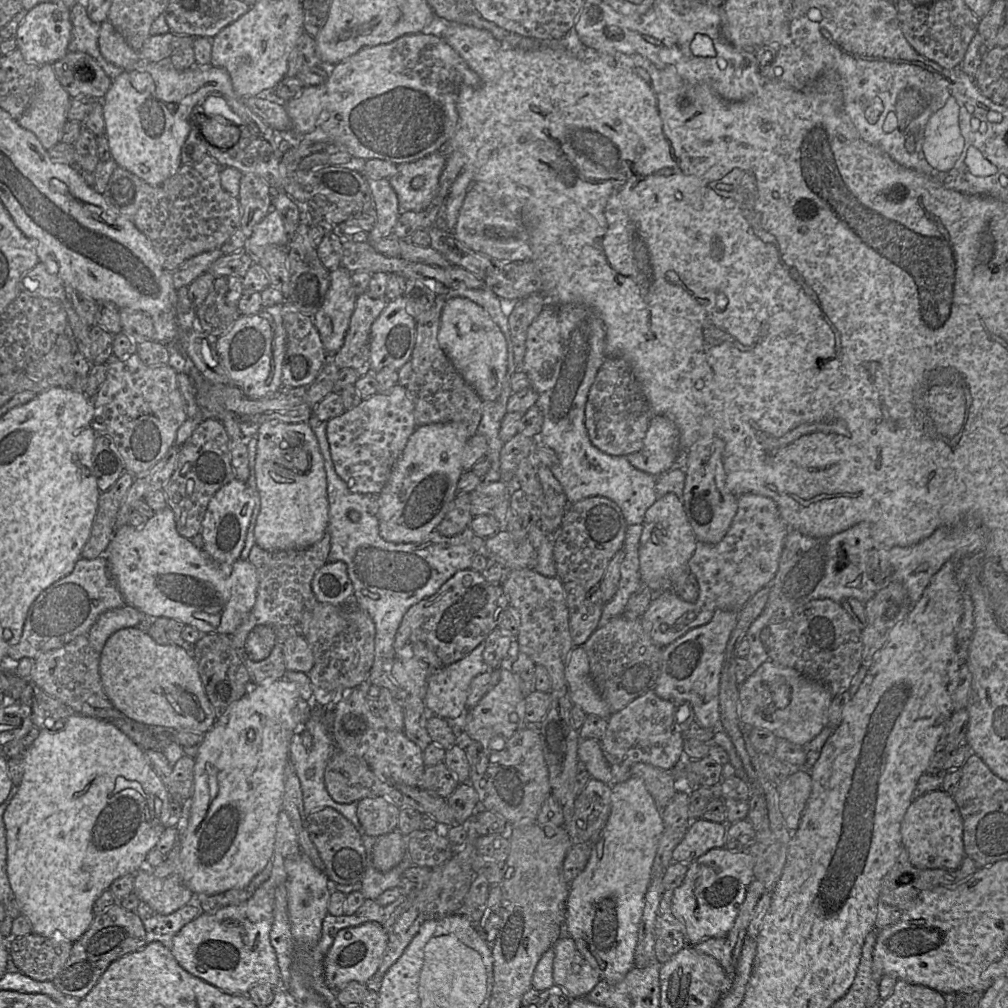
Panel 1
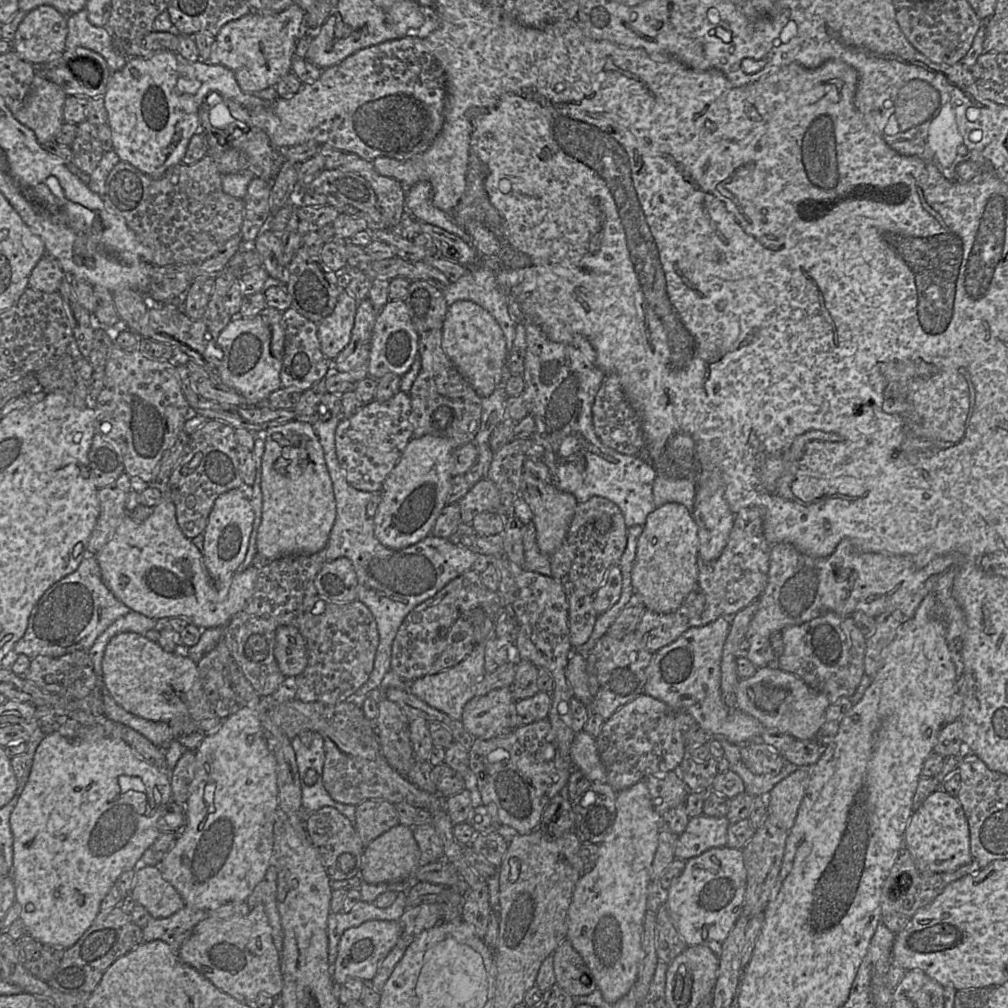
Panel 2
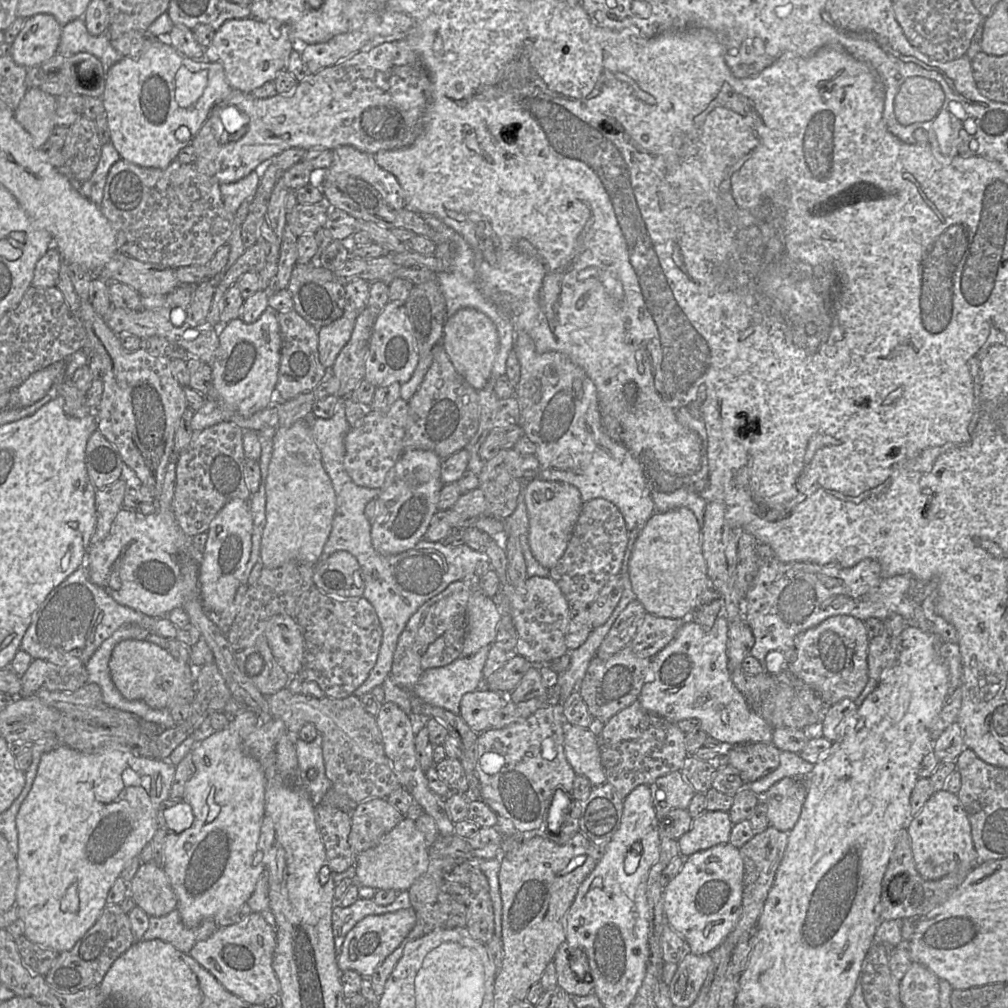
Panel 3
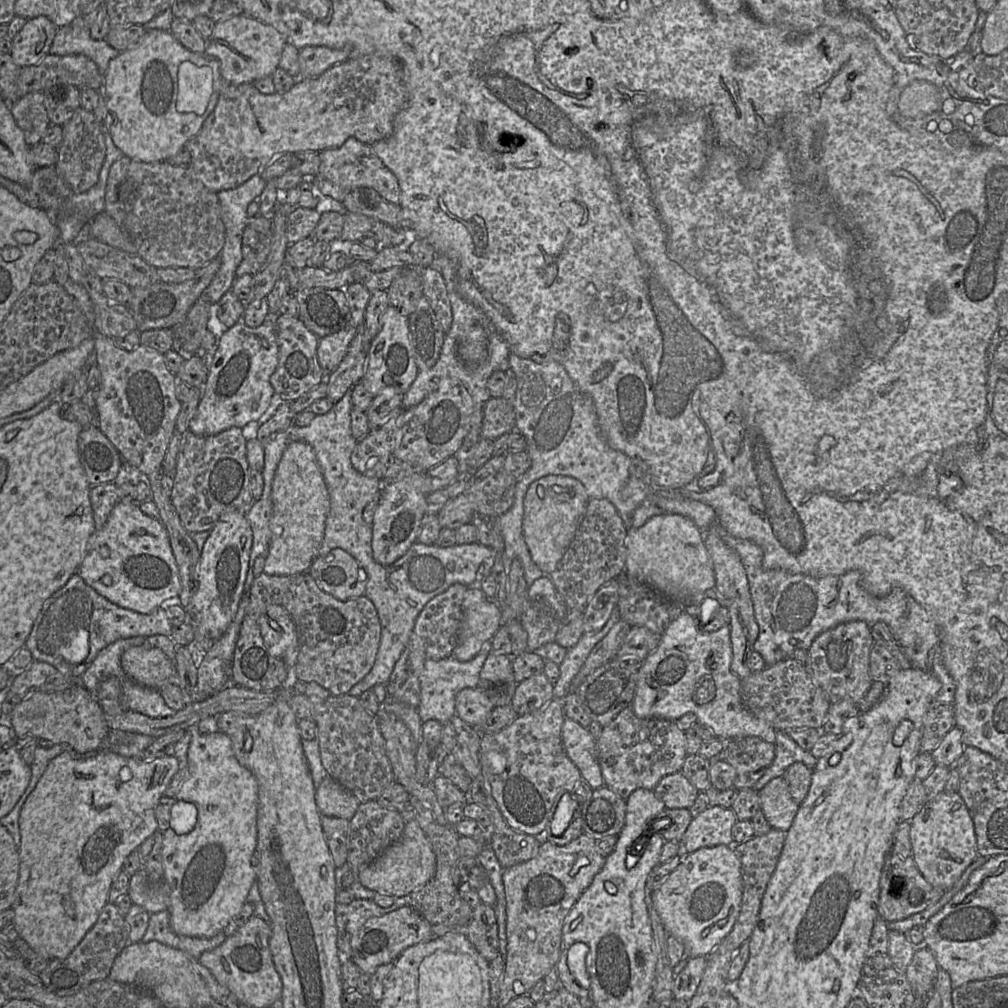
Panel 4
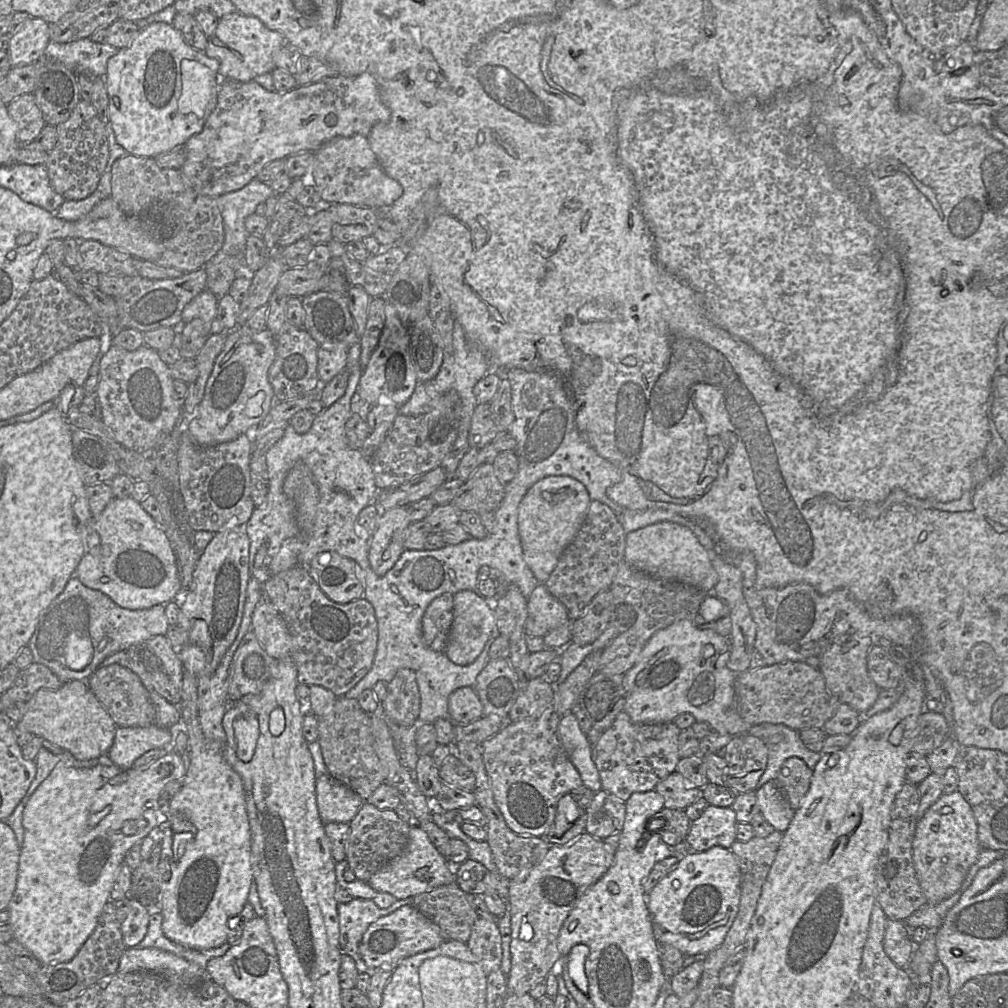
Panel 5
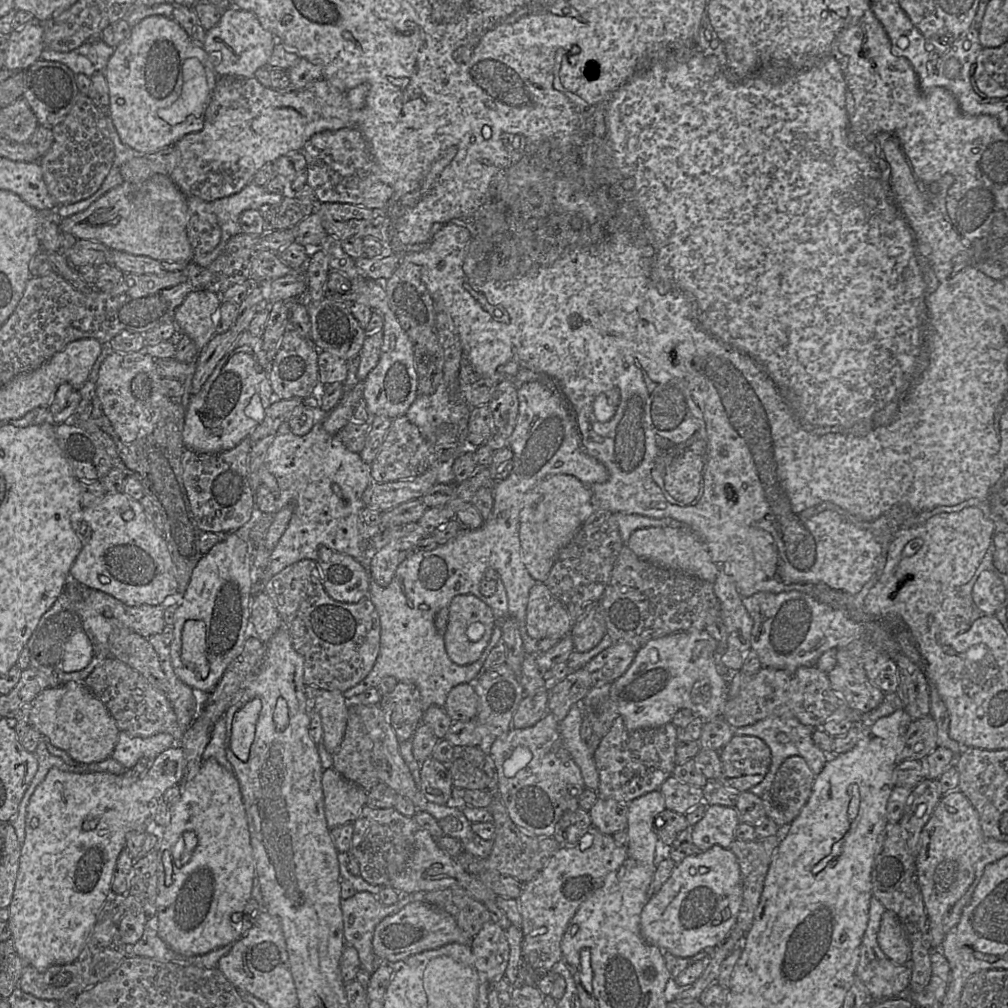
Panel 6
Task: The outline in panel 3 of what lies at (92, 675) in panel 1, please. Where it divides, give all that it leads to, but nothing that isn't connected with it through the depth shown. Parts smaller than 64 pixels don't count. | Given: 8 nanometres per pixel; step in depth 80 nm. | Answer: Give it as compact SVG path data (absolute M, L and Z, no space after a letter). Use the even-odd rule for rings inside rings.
M33 659L21 676L20 696L35 696L39 690L73 692L87 683L84 664L59 666L43 659Z

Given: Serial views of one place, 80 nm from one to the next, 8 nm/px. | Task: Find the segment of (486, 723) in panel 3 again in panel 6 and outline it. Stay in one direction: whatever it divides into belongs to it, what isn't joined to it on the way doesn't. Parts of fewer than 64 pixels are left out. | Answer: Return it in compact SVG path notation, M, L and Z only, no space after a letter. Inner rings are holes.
M463 683L452 688L448 693L444 709L453 722L476 719L479 700L474 684Z

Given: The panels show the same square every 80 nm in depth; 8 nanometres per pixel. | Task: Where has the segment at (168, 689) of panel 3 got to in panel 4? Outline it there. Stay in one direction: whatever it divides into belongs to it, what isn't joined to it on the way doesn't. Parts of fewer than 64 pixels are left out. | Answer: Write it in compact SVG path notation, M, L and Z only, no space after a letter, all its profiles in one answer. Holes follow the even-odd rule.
M146 641L143 645L128 648L121 656L121 667L125 674L134 682L153 689L166 683L175 683L176 665L159 648L150 646Z

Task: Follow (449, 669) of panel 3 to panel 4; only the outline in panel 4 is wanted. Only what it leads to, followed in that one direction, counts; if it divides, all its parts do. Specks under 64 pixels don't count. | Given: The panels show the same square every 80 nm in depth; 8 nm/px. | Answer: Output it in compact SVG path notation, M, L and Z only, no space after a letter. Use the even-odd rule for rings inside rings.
M493 640L487 641L481 651L470 661L460 662L454 657L441 660L427 660L420 675L420 704L418 713L421 721L437 720L449 723L451 718L456 715L455 699L459 691L465 688L476 688L479 685L480 672L491 653Z

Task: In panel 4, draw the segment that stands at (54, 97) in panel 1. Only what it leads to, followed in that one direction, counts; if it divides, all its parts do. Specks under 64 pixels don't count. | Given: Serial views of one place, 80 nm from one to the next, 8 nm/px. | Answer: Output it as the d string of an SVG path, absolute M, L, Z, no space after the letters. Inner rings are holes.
M30 92L10 104L11 113L24 132L26 143L31 147L41 142L50 120L44 104L43 92Z

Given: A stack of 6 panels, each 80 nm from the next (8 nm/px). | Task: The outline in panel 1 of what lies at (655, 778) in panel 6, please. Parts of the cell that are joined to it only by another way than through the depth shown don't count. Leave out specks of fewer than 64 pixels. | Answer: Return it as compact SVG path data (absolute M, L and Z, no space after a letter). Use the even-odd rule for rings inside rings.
M649 690L607 719L608 726L600 744L611 769L611 785L628 780L632 776L632 766L638 762L665 771L676 766L684 753L684 733L679 731L676 723L675 707L674 702L664 700L654 690Z

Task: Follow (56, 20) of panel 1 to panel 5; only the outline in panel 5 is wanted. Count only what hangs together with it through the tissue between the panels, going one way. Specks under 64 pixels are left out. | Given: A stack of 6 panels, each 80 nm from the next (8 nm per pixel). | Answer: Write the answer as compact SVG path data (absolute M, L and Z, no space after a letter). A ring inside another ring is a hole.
M29 17L22 28L10 38L7 53L11 67L42 60L49 41L49 24L41 18Z

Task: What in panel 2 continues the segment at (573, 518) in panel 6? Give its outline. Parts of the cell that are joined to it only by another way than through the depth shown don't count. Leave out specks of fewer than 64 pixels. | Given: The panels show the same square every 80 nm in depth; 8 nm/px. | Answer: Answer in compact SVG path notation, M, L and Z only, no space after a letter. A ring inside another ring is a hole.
M525 471L522 473L520 494L533 513L537 545L541 553L550 557L564 541L578 502L573 494L563 492L553 484L547 484Z

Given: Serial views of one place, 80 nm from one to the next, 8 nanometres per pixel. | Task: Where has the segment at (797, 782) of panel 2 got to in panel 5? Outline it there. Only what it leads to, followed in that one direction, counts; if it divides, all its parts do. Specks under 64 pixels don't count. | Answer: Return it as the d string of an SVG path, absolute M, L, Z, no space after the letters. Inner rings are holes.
M770 780L756 790L760 813L775 830L784 833L795 814L777 780Z

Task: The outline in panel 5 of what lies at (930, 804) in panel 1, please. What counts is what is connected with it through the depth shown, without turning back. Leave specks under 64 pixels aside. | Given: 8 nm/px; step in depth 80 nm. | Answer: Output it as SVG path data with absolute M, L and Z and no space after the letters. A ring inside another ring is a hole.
M958 790L943 793L916 822L913 839L914 865L927 904L937 904L960 889L982 848L971 805Z

